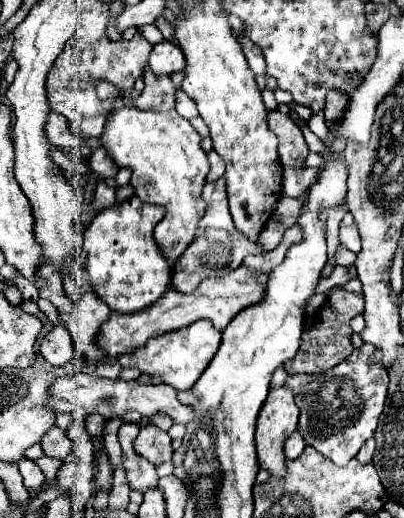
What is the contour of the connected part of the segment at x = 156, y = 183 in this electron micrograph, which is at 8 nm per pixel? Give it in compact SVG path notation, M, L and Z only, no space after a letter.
M95 80L95 90L101 100L113 98L113 108L107 112L105 132L101 136L103 148L117 166L133 172L131 186L143 202L159 204L167 210L163 220L155 226L155 240L173 264L193 242L197 222L205 210L201 188L209 172L209 162L207 154L201 150L201 136L193 130L189 120L181 118L176 110L139 110L131 104L129 96L123 96L119 88L105 80Z

